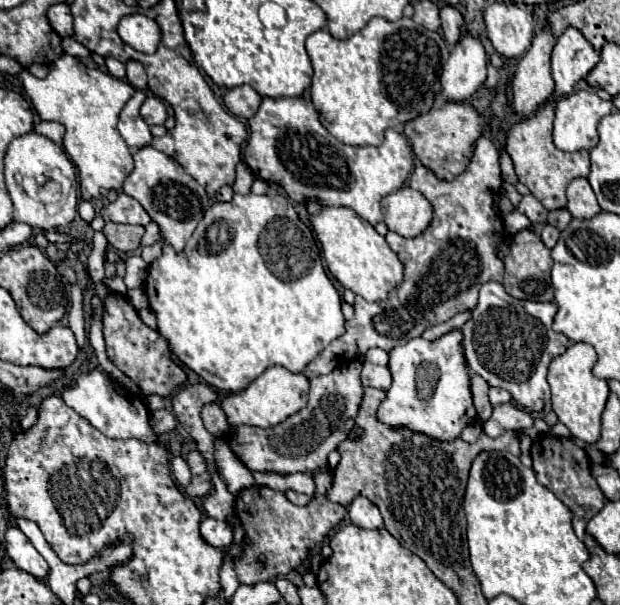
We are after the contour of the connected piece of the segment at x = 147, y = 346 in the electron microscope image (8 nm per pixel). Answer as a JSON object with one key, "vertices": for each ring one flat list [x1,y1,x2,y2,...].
{"vertices":[[108,293,104,299,104,341,108,359,130,379,134,379,144,395,170,397,174,389,186,381,184,369,170,357,172,353,166,337,162,337,158,329,150,329,146,323,142,323,138,311,124,295]]}

